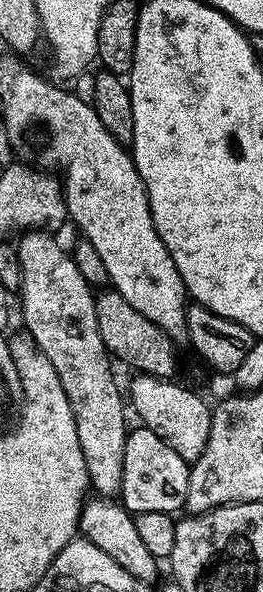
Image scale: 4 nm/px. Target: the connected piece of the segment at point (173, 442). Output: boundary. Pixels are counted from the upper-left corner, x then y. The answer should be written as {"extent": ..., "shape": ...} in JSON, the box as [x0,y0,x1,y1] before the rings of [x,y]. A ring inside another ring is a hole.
{"extent":[126,373,213,463],"shape":[[[137,373],[136,378],[129,386],[126,386],[126,398],[136,409],[136,414],[141,418],[143,425],[154,432],[182,460],[186,463],[194,463],[202,452],[206,452],[206,440],[210,440],[210,420],[212,419],[213,407],[208,406],[208,402],[200,394],[195,394],[192,390],[187,390],[184,386],[179,386],[179,381],[156,378],[153,374]]]}

